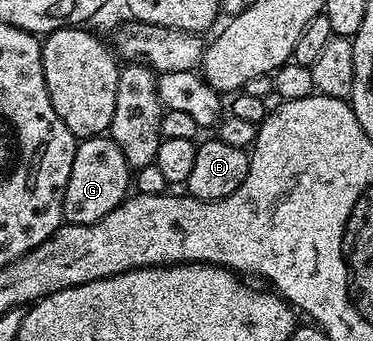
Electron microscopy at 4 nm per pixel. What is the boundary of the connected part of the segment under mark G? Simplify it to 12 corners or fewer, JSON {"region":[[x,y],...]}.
{"region":[[106,135],[78,143],[66,223],[95,223],[132,191],[132,169]]}

